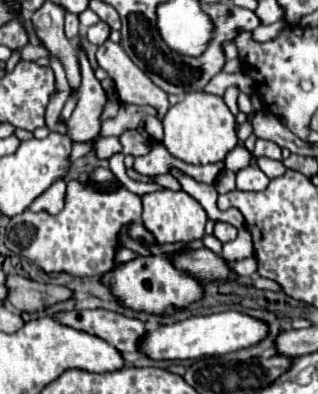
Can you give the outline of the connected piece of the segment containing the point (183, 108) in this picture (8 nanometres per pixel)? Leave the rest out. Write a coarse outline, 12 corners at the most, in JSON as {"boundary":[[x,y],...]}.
{"boundary":[[185,96],[163,118],[163,144],[189,164],[239,142],[221,96]]}

